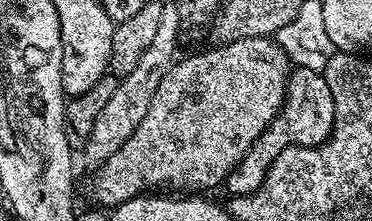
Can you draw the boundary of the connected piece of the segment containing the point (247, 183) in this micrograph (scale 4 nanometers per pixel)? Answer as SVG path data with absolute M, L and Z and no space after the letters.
M296 66L288 75L288 89L284 95L284 106L280 114L250 144L250 152L242 156L242 160L230 172L226 180L226 190L229 195L249 194L254 192L266 180L266 172L270 164L278 158L280 153L291 146L321 146L332 135L336 127L336 105L334 92L330 92L330 84L326 84L323 73L310 68Z

